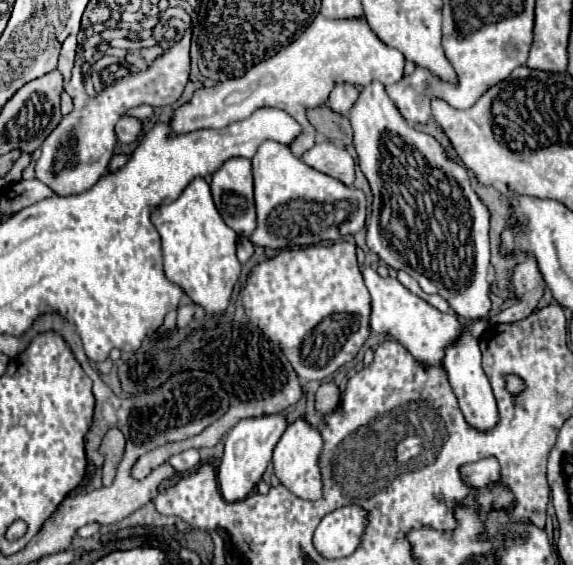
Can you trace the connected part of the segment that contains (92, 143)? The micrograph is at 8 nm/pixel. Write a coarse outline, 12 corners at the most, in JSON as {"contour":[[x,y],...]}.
{"contour":[[192,30],[145,71],[95,97],[76,57],[75,109],[43,141],[35,177],[59,197],[105,175],[115,123],[173,105],[189,81]]}

